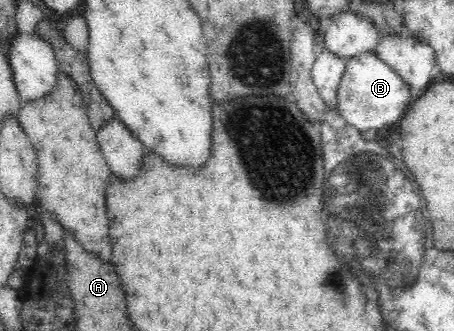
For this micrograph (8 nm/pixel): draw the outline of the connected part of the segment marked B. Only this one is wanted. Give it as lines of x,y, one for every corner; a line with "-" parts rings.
364,52
346,61
345,72
337,89
337,111
358,132
376,133
382,127
396,123
410,106
408,84
375,52

